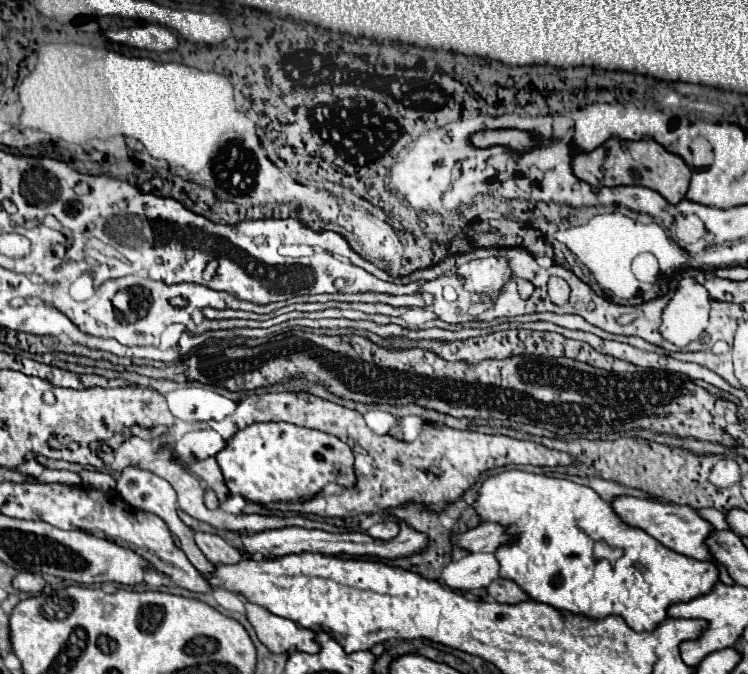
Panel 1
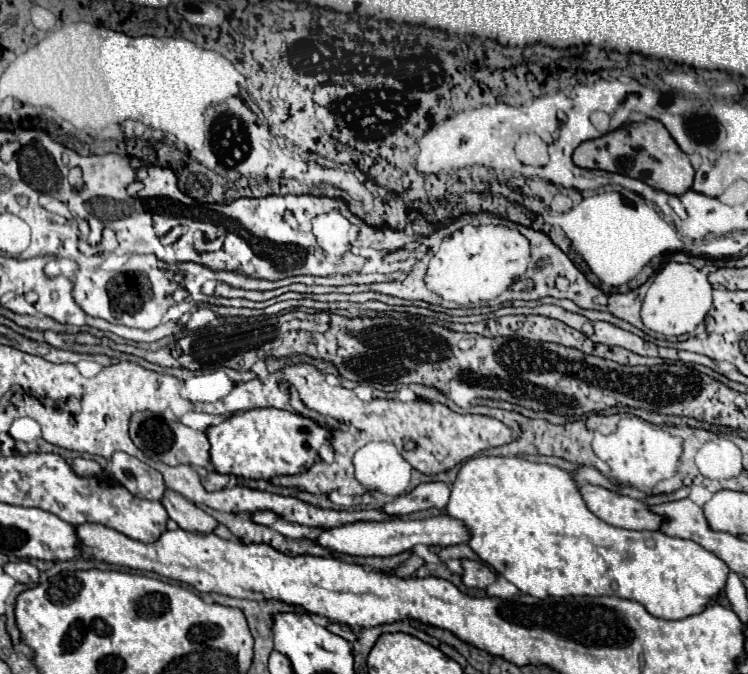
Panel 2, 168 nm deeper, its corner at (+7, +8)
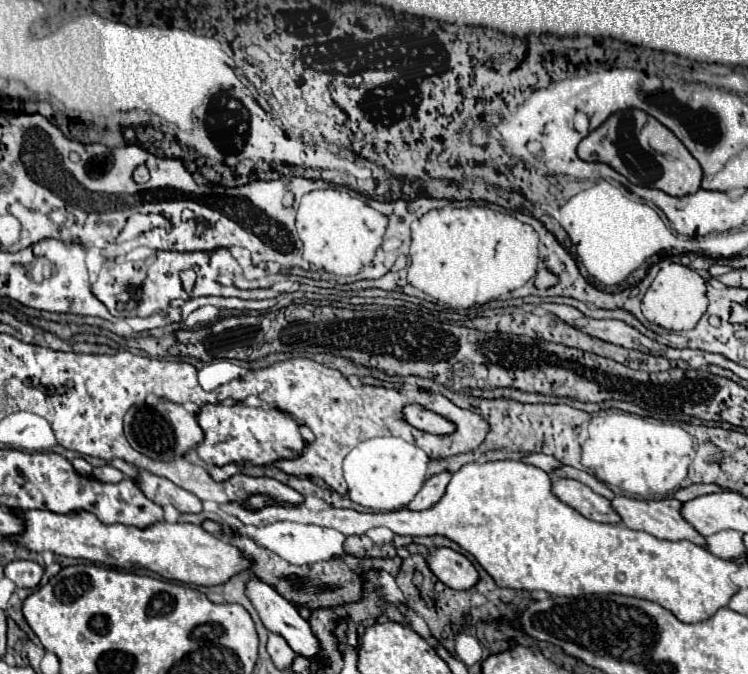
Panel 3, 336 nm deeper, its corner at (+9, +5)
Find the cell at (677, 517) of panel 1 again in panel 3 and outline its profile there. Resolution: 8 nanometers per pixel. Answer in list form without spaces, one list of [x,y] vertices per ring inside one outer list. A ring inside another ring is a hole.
[[[554,479],[552,491],[556,497],[560,497],[564,503],[574,507],[584,517],[598,521],[598,523],[620,523],[622,517],[614,511],[612,503],[594,493],[590,487],[574,481],[574,479]]]

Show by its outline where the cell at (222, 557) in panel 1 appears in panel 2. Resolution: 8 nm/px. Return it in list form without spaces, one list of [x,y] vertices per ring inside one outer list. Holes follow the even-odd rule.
[[[166,490],[162,496],[162,506],[166,508],[168,516],[184,530],[194,530],[194,532],[212,532],[218,522],[206,514],[202,508],[198,508],[194,502],[184,498],[182,494],[174,490]]]

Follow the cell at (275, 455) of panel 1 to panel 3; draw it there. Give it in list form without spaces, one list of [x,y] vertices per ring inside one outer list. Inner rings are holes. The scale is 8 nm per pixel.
[[[206,405],[198,413],[204,441],[196,447],[198,457],[208,465],[224,467],[228,463],[270,465],[278,459],[292,459],[304,453],[306,441],[300,435],[300,423],[276,409],[242,407],[242,405]]]

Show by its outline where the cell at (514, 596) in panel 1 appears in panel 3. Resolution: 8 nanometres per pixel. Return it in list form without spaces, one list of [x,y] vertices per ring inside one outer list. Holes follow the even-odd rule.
[[[436,549],[428,563],[434,575],[450,589],[472,589],[480,579],[472,561],[454,549]]]

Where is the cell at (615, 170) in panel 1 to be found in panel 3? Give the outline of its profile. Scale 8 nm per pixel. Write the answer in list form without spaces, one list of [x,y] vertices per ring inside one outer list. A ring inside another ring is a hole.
[[[638,109],[612,115],[602,127],[580,141],[578,157],[590,163],[606,163],[634,185],[660,189],[668,195],[678,197],[698,191],[702,181],[702,169],[698,167],[698,161],[686,151],[686,147],[674,137],[674,133],[662,127],[662,123],[658,123],[654,117]]]

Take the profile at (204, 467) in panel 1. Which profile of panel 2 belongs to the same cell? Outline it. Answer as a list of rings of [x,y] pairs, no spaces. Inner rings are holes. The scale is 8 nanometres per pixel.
[[[152,412],[132,414],[130,438],[150,460],[158,460],[168,466],[178,466],[178,464],[208,466],[210,464],[210,444],[204,432],[188,428],[182,422],[168,422],[162,416],[156,416]]]

